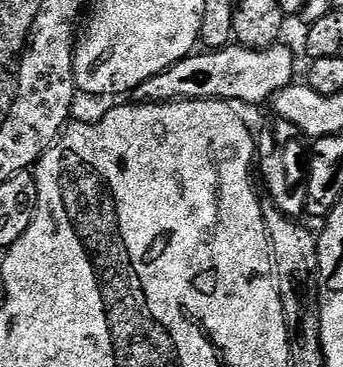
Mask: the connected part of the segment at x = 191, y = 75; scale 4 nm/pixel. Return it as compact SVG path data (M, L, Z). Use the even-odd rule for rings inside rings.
M238 44L225 46L221 50L207 50L192 52L186 58L173 64L167 70L162 70L157 76L145 80L133 92L135 102L173 102L188 98L213 98L232 104L248 102L255 106L258 102L270 103L276 94L280 94L287 86L296 81L295 78L295 54L284 44L270 46L267 50L250 50Z

